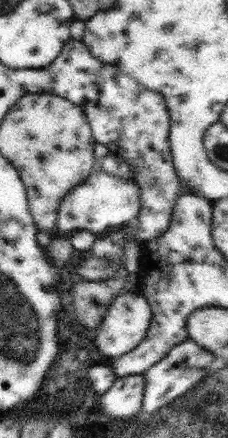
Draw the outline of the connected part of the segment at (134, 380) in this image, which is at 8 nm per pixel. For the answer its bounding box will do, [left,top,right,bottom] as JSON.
[99,374,145,422]

